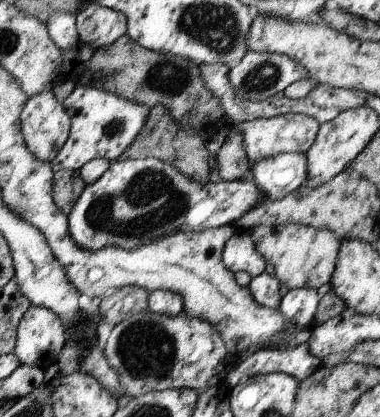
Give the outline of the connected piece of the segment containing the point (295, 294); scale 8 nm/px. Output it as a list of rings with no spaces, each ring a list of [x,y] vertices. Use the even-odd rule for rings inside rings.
[[[312,288],[290,289],[282,297],[279,310],[284,319],[292,321],[294,327],[302,329],[310,325],[319,304],[317,290]]]

